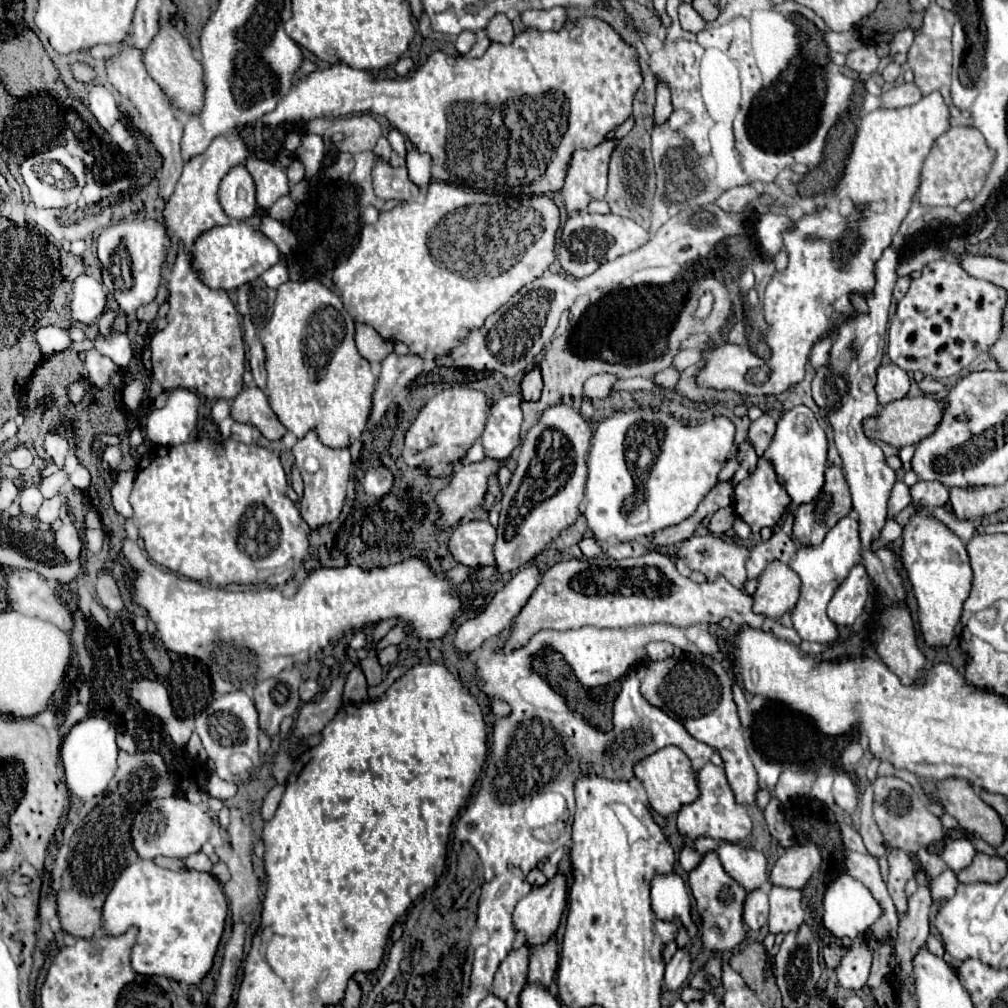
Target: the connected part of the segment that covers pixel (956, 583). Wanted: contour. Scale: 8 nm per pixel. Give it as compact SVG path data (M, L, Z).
M919 507L919 513L913 515L911 523L903 529L901 561L917 599L917 617L925 643L931 647L947 647L955 635L955 625L959 623L963 603L969 597L973 583L965 543Z

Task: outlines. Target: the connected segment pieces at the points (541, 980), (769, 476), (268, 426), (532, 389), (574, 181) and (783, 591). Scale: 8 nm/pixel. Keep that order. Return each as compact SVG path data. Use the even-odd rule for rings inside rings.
M551 939L547 945L535 947L529 953L529 975L527 985L541 985L543 989L549 987L557 969L557 945Z
M759 457L757 469L735 487L735 501L733 501L733 509L737 513L739 519L743 519L753 533L759 533L763 527L775 527L777 521L781 519L781 515L785 513L787 505L791 503L791 497L787 495L787 491L783 491L783 487L779 487L773 465L769 459Z
M259 387L243 389L231 403L231 417L237 423L249 423L261 431L269 441L277 441L285 435L285 427L273 413L267 395Z
M540 369L529 371L521 381L521 399L523 401L539 401L543 391Z
M607 139L595 149L577 149L571 157L571 165L567 171L565 187L563 187L563 199L567 199L567 211L585 211L587 205L593 199L603 199L607 193L607 171L609 171L609 159L613 149L617 147L619 139Z
M771 561L759 575L757 591L753 595L753 611L771 619L779 619L791 611L799 599L801 581L795 571L781 561Z

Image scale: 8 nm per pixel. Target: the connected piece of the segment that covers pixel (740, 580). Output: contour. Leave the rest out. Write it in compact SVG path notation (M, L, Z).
M711 533L695 535L679 545L677 555L683 557L693 571L701 571L709 581L723 575L739 589L747 581L745 559L749 549L733 541L725 541L723 537L715 537Z

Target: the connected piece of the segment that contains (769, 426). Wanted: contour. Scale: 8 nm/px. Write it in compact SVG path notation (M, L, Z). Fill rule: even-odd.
M767 413L763 417L759 417L755 423L751 423L749 439L753 439L757 455L763 455L765 449L769 447L769 443L773 441L775 427L777 427L777 421L771 415L767 415Z

